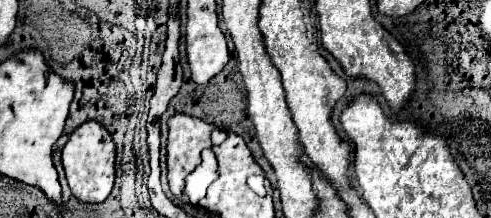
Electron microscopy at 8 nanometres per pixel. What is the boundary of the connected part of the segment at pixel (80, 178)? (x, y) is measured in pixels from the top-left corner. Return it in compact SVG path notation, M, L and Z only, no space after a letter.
M96 120L80 124L62 150L62 164L72 194L82 202L104 202L114 186L114 158L116 150L108 130Z

